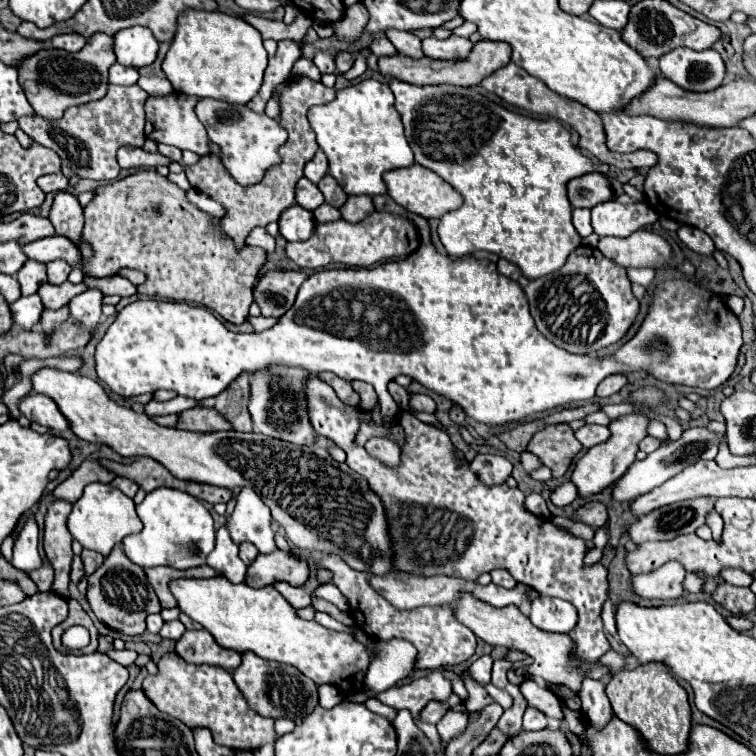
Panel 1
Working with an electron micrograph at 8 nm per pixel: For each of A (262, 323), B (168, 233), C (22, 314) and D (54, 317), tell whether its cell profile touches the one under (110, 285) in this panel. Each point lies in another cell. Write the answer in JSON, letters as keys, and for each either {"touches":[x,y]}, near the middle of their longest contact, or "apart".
{"A":"apart","B":{"touches":[101,277]},"C":"apart","D":"apart"}

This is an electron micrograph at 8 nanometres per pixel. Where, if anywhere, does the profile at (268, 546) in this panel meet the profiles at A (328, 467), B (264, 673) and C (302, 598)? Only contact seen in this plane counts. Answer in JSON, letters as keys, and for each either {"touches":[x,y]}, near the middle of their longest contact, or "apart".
{"A":{"touches":[261,499]},"B":"apart","C":"apart"}

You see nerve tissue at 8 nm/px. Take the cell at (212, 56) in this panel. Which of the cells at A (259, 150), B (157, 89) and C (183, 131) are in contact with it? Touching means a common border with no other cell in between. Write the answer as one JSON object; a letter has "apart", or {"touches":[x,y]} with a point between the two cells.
{"A":{"touches":[223,100]},"B":{"touches":[170,82]},"C":{"touches":[187,94]}}

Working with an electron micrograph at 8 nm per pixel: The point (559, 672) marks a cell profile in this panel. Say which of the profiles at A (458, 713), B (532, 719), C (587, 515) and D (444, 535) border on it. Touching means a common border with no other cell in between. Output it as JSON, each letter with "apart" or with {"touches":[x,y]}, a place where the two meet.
{"A":"apart","B":"apart","C":"apart","D":{"touches":[573,645]}}

